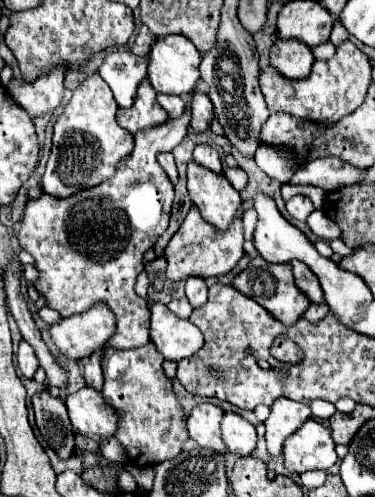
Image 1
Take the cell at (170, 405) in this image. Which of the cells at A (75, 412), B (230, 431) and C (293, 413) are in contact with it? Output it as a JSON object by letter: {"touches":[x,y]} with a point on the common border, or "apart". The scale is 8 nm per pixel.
{"A":{"touches":[112,410]},"B":"apart","C":"apart"}

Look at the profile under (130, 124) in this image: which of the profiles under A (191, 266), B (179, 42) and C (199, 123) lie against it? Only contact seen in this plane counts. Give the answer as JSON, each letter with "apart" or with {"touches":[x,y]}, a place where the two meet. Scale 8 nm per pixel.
{"A":"apart","B":{"touches":[152,86]},"C":"apart"}

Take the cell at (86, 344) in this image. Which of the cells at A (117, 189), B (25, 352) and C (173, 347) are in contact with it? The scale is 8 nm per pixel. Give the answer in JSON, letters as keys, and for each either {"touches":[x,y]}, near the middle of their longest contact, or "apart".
{"A":{"touches":[93,306]},"B":"apart","C":"apart"}

